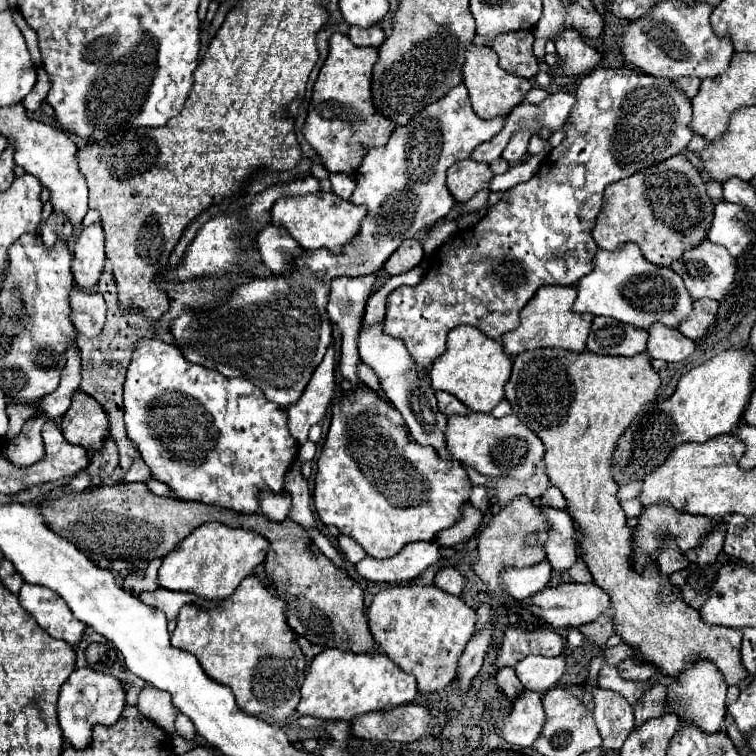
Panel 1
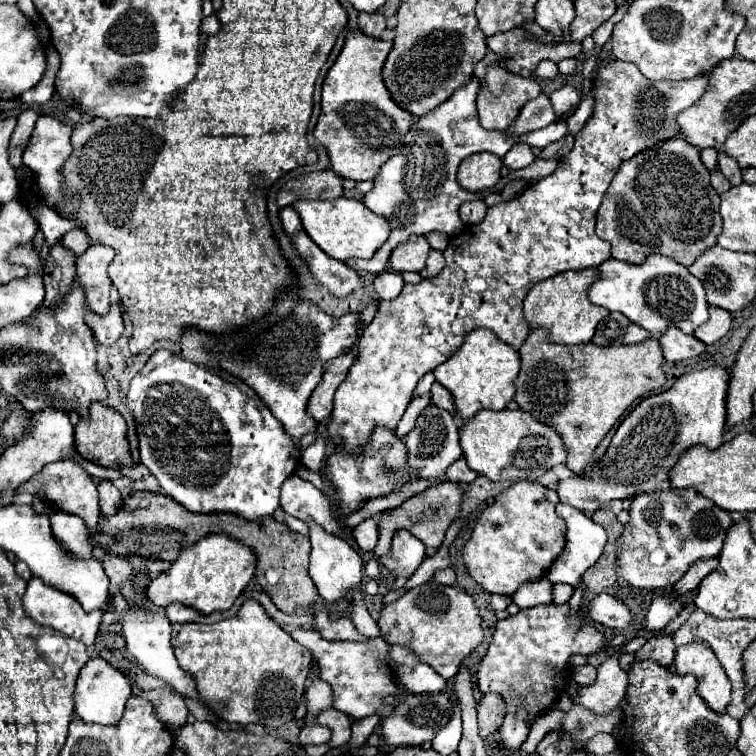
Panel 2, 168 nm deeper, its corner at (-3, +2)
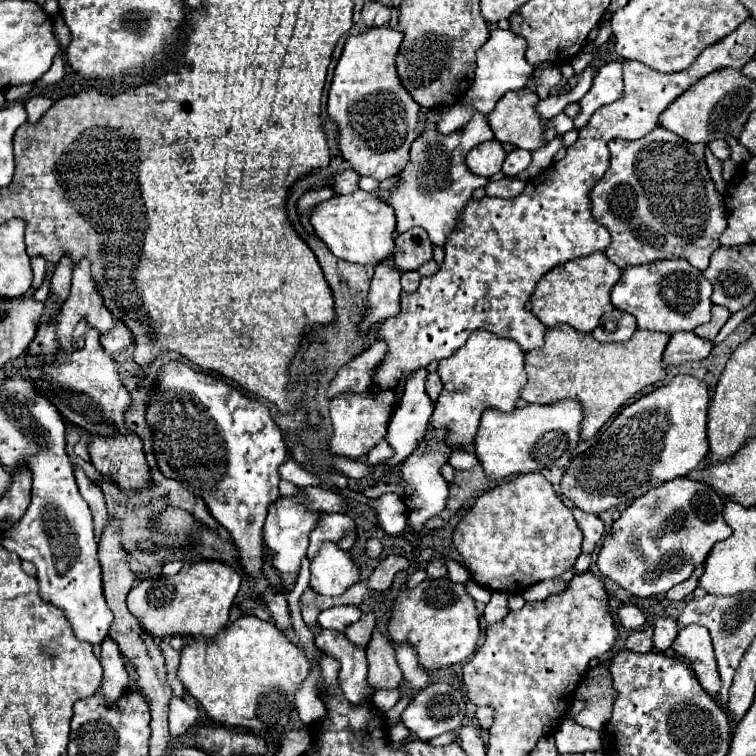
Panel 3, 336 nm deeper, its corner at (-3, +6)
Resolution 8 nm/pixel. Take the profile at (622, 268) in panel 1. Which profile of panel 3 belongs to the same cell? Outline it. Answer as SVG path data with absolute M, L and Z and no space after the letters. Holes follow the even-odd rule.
M676 258L624 268L610 300L618 310L630 312L636 318L638 328L672 334L678 330L694 330L696 326L706 324L712 308L710 296L712 284L704 278L704 274L688 260Z

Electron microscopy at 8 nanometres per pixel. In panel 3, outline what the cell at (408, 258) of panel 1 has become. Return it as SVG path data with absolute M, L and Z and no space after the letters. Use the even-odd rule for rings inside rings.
M410 228L404 234L396 236L398 252L394 254L394 264L400 272L418 270L424 262L432 258L432 242L422 228Z

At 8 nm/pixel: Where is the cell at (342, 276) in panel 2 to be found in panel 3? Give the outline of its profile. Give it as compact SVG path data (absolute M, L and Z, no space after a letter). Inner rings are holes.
M326 186L326 188L322 188L322 190L310 190L310 192L306 192L306 194L298 200L298 214L300 214L302 226L306 228L306 232L312 232L312 224L310 224L312 208L318 206L320 202L324 202L324 200L334 198L334 196L336 196L336 192L334 192L330 186Z

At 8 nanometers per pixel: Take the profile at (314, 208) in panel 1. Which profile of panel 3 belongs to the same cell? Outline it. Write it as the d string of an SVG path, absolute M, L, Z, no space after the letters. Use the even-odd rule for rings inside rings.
M356 190L354 194L336 196L332 200L326 200L314 208L310 222L316 230L316 236L324 240L330 252L340 260L366 266L366 264L384 262L396 252L394 210L376 192Z

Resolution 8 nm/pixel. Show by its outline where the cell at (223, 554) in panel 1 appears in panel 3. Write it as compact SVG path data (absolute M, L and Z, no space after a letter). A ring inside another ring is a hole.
M196 562L186 564L174 576L158 576L152 580L142 580L128 594L128 608L136 616L140 628L152 636L168 638L168 636L216 636L226 624L230 616L232 602L240 588L240 576L234 568L224 562Z

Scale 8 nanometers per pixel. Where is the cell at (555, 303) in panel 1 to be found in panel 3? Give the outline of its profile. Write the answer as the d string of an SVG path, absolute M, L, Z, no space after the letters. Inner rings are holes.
M594 252L590 256L564 262L544 274L536 284L536 290L530 298L532 312L548 328L554 328L558 324L570 324L578 332L592 332L598 326L602 314L614 310L610 302L610 292L620 280L620 274L622 270L612 264L604 252Z

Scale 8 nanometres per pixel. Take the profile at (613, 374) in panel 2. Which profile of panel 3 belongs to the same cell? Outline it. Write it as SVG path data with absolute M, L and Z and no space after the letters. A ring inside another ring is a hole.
M572 326L548 328L544 348L526 354L528 382L520 396L534 404L550 404L564 398L580 400L584 406L580 436L582 440L588 440L630 400L630 396L636 396L646 386L652 386L666 376L662 354L668 340L670 334L636 330L628 342L604 344L596 342L592 334L580 334Z

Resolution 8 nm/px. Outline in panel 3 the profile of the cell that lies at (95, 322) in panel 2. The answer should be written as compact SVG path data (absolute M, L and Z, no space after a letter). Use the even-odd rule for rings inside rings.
M116 322L116 326L112 328L112 332L104 334L102 336L102 346L114 354L114 352L120 352L120 350L126 350L130 344L134 342L130 330L124 326L124 322Z

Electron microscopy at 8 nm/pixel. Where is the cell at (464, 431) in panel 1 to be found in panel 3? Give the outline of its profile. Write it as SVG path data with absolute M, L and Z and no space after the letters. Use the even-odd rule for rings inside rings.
M558 400L552 404L528 404L514 412L502 414L488 408L482 414L482 422L474 440L476 456L488 472L490 480L502 480L516 474L538 472L544 468L566 468L572 450L580 442L582 404L578 400Z

